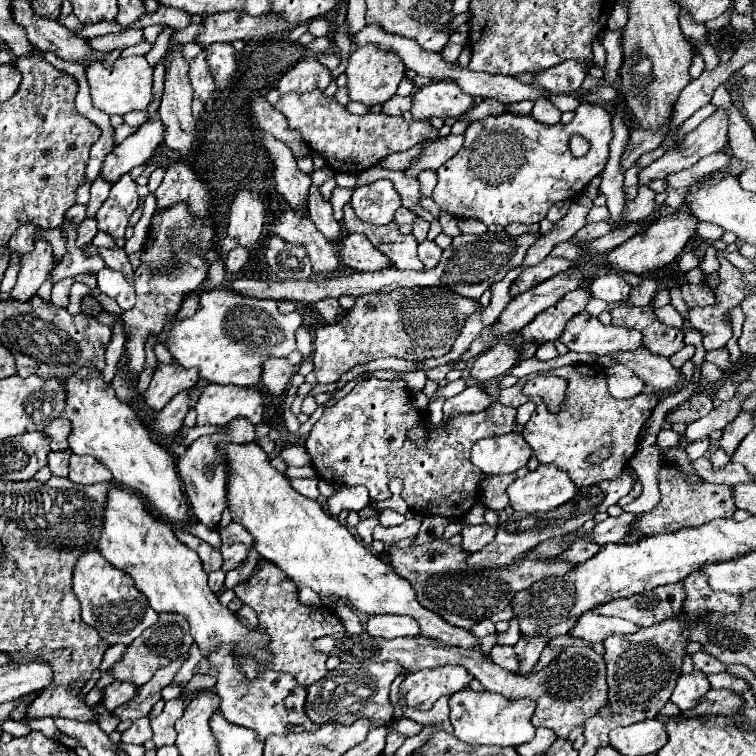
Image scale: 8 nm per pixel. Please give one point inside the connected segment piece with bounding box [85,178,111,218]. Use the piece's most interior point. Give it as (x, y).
(99, 188)

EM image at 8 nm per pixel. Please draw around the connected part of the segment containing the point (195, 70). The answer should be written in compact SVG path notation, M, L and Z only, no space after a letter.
M201 50L191 62L189 62L189 80L191 80L191 86L195 90L195 94L207 102L211 100L213 92L215 92L215 84L213 84L213 78L207 74L207 52Z

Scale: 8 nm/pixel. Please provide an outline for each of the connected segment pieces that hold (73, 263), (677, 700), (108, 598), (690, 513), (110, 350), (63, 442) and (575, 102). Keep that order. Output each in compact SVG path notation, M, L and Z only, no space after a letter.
M65 222L63 228L66 228L64 232L67 239L67 254L53 270L53 284L63 278L69 278L69 276L77 276L77 274L85 274L85 272L99 272L105 266L101 256L87 256L77 248L76 225Z
M693 670L691 674L681 674L673 690L673 704L677 704L681 710L687 710L691 708L691 704L697 704L703 692L707 690L709 690L709 682L703 672Z
M97 550L85 552L73 568L73 592L81 602L83 622L93 626L107 644L131 644L145 628L155 624L157 612L147 604L147 598L135 588L129 574L111 566Z
M663 462L657 472L657 480L659 480L659 490L661 490L661 502L651 512L637 516L637 520L631 524L631 534L627 542L639 540L643 536L661 534L661 532L677 532L681 528L695 528L715 518L731 518L733 512L737 510L731 486L713 484L713 482L707 482L707 490L705 490L705 482L691 486L687 484L687 476L679 470L677 464Z
M117 325L112 331L112 339L106 349L106 365L102 371L103 379L107 383L111 383L117 371L117 365L121 359L121 354L124 352L124 344L126 337L123 334L123 329Z
M55 418L45 430L43 434L51 440L51 450L67 450L67 436L71 434L71 426L67 424L65 418Z
M552 95L549 97L549 100L561 110L561 112L575 111L581 103L579 99L571 95Z

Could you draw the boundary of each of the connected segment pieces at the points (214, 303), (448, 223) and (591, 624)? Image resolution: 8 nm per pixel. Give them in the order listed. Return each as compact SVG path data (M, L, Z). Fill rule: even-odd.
M229 284L215 286L211 290L205 290L201 294L199 308L193 316L183 318L175 322L163 340L167 350L171 352L173 360L177 360L183 368L199 368L199 376L207 382L213 384L235 384L235 386L257 386L261 380L261 364L263 360L275 356L275 358L285 358L289 352L295 350L295 332L301 324L299 312L291 314L279 314L277 302L275 300L259 300L259 298L249 298L235 294Z
M441 212L441 226L443 226L443 234L447 234L451 238L455 238L455 236L461 234L461 230L457 226L457 218L451 216L451 214L447 214L447 212Z
M587 612L587 614L581 616L579 624L569 634L575 636L575 638L581 638L585 642L595 644L593 650L597 654L604 655L605 648L603 640L605 638L609 638L611 634L633 634L639 628L641 628L639 624L627 622L623 618L605 618L605 616L599 616L595 612Z

